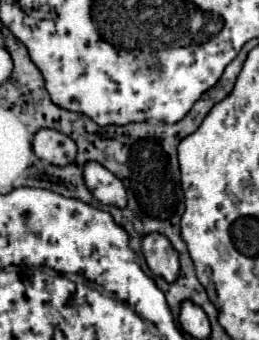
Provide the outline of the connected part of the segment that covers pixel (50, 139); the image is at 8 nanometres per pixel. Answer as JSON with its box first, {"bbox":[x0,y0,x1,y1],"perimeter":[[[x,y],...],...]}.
{"bbox":[33,128,77,166],"perimeter":[[[43,128],[33,138],[33,150],[41,160],[47,160],[53,166],[65,166],[71,164],[77,156],[77,146],[69,136]]]}

